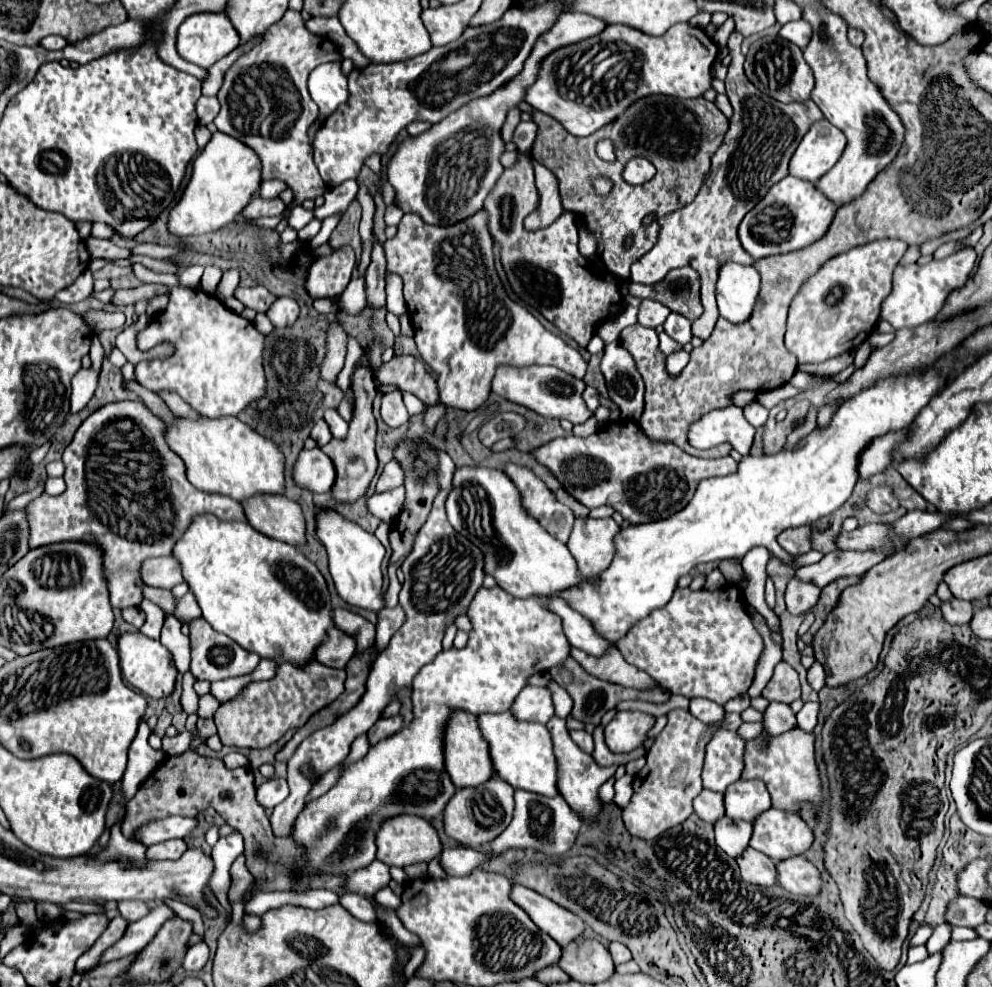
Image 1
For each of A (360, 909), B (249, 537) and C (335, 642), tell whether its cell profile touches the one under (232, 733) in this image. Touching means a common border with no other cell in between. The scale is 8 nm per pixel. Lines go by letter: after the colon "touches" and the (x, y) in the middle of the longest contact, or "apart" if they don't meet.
A: apart
B: touches (295, 665)
C: touches (327, 665)

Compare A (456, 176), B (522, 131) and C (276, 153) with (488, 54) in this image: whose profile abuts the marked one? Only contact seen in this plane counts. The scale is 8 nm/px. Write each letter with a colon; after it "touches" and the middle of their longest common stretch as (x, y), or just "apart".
A: touches (506, 81)
B: apart
C: touches (318, 169)

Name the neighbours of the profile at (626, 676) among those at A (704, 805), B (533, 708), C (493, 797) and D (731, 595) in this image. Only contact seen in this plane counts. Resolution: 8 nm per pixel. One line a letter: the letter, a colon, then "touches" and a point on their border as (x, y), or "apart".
A: apart
B: apart
C: apart
D: touches (635, 666)

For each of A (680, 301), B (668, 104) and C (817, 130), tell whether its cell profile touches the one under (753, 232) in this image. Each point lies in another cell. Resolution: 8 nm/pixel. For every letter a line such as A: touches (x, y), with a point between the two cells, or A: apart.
A: apart
B: apart
C: touches (803, 179)

